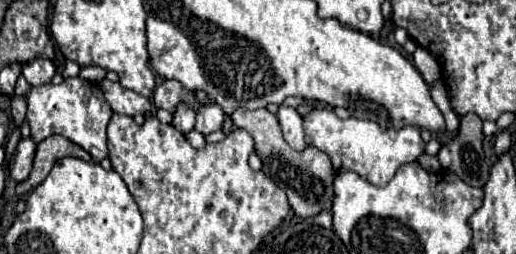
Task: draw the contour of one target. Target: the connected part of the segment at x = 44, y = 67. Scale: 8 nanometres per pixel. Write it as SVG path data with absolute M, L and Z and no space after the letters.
M38 57L30 63L26 63L22 67L22 73L26 77L26 81L34 87L34 85L42 85L42 83L48 83L54 75L54 65L50 59L44 59L44 57Z

